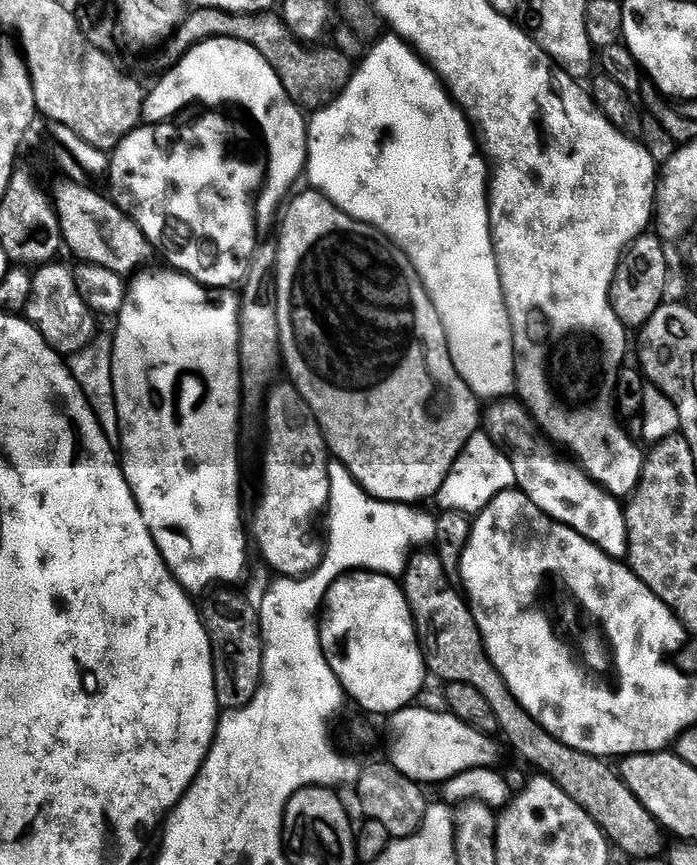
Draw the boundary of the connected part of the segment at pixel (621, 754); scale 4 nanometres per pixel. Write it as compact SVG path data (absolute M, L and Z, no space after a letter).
M500 540L500 544L496 544L496 556L492 556L492 560L488 560L488 564L484 564L484 560L480 560L480 564L460 564L458 576L468 576L468 585L463 587L463 591L466 592L472 588L472 595L467 599L468 603L476 600L476 604L480 604L480 612L473 612L472 617L476 623L480 620L479 624L476 625L477 631L484 628L484 632L479 635L479 639L483 639L488 636L488 645L483 648L492 648L492 656L487 659L489 663L496 660L495 664L500 664L500 669L496 672L499 675L504 672L502 679L508 676L508 680L505 682L506 686L512 684L509 688L509 694L512 697L518 699L517 703L524 700L521 705L523 707L528 704L528 708L532 708L532 719L539 724L541 729L552 728L552 731L548 735L551 736L553 732L556 735L554 739L558 739L560 736L564 736L561 743L568 740L566 747L570 747L571 744L576 744L573 750L579 752L582 748L588 748L585 754L588 756L598 756L601 758L609 758L608 756L618 756L617 758L625 758L627 756L636 756L636 748L654 748L657 752L663 752L673 742L678 741L680 738L676 732L668 732L668 736L656 736L656 732L652 732L652 736L644 736L644 732L640 732L640 736L628 736L628 732L616 732L616 728L612 728L612 716L608 716L608 712L612 712L612 696L608 696L608 692L604 692L604 688L600 688L600 684L592 684L592 680L588 680L588 676L584 676L584 672L576 672L576 664L572 664L572 656L568 656L568 648L564 648L564 644L560 644L560 640L556 640L556 636L552 636L552 628L548 628L548 620L544 620L544 612L532 612L532 600L536 600L536 580L512 580L512 568L516 568L516 564L520 564L520 552L508 552L508 548L504 548L504 540Z

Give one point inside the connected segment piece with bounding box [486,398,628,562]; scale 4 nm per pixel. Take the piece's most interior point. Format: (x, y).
(559, 488)

